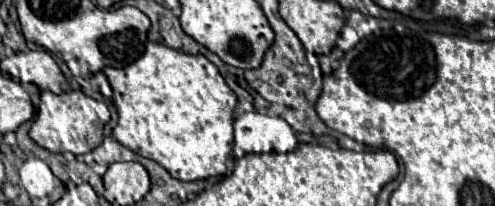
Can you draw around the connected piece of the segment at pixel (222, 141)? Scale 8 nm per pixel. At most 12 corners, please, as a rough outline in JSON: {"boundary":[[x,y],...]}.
{"boundary":[[149,43],[103,70],[112,136],[179,181],[227,171],[237,95]]}

